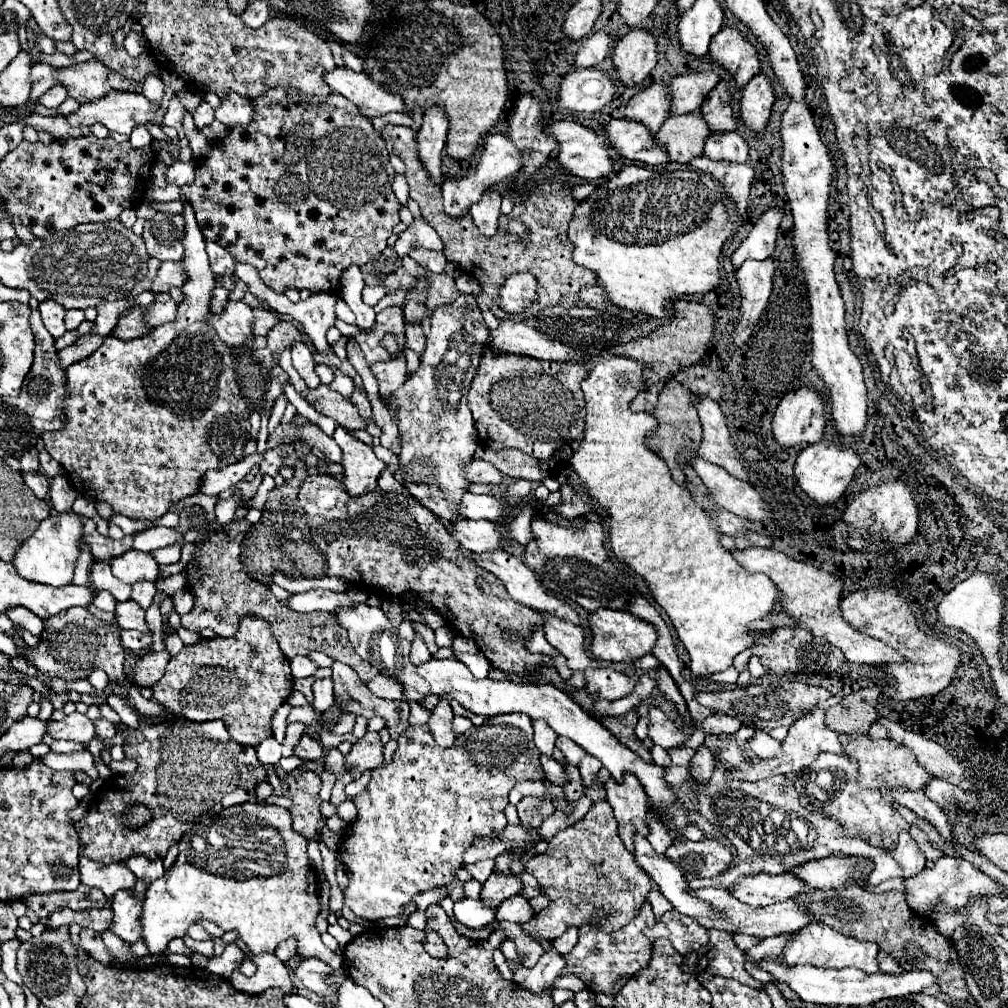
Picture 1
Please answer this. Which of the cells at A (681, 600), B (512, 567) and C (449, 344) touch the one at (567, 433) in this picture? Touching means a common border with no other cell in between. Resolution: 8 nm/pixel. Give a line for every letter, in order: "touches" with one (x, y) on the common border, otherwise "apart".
A: touches (585, 403)
B: apart
C: touches (467, 399)

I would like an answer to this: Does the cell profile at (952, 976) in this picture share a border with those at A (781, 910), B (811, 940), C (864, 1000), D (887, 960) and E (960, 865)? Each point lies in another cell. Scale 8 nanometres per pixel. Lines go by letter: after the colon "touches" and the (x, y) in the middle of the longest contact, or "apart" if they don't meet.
A: touches (810, 905)
B: touches (847, 934)
C: touches (928, 970)
D: touches (894, 956)
E: touches (908, 904)

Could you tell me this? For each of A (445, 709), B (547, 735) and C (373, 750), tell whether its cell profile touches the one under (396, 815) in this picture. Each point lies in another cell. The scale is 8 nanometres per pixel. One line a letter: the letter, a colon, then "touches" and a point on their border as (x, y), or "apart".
A: touches (436, 741)
B: touches (533, 738)
C: touches (347, 768)

